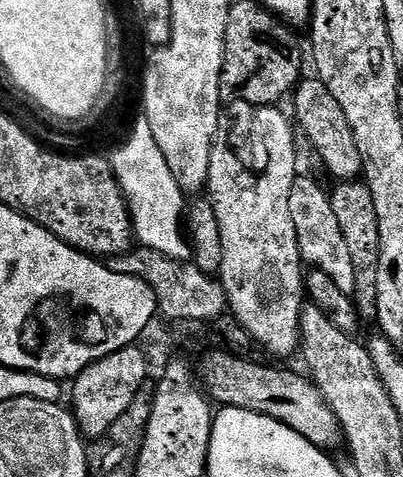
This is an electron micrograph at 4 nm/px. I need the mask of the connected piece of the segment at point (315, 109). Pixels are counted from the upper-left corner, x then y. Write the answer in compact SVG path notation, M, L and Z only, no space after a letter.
M319 79L301 80L294 90L291 101L296 108L295 124L302 137L304 132L305 139L312 144L313 151L320 156L325 171L330 176L336 177L337 182L357 180L364 172L362 155L358 153L357 144L354 143L354 132L350 129L345 112L342 111L334 96L330 95L330 90L324 82Z

